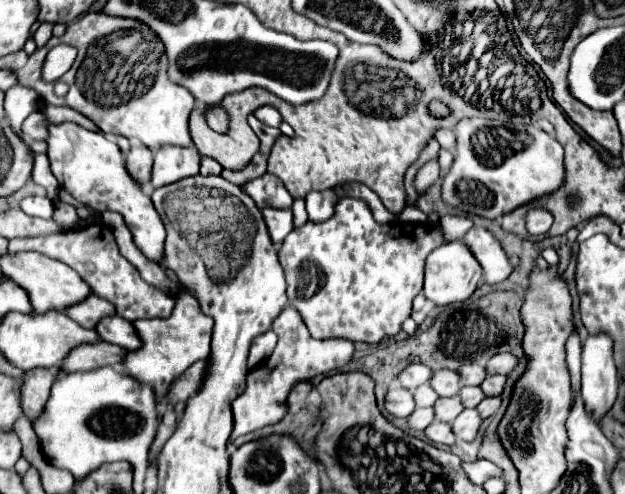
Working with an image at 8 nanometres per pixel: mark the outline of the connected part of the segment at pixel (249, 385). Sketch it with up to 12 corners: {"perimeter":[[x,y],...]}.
{"perimeter":[[293,306],[231,403],[235,437],[277,424],[301,380],[345,366],[353,342],[315,340]]}

